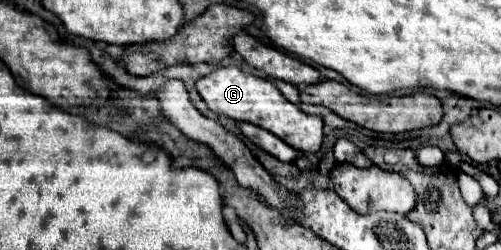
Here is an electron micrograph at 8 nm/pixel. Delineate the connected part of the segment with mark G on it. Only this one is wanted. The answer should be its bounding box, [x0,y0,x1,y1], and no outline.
[196,67,324,153]

